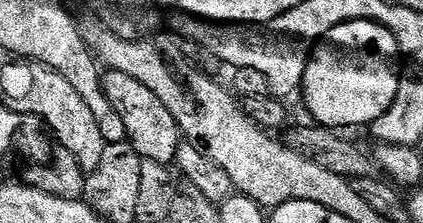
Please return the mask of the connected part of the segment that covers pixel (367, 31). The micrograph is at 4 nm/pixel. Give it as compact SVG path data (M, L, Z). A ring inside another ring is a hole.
M349 21L331 31L328 40L313 50L306 63L306 74L302 80L301 92L306 93L306 109L319 126L335 131L346 131L349 125L373 125L396 99L400 69L394 66L394 60L400 57L400 50L392 31L388 31L375 21Z

